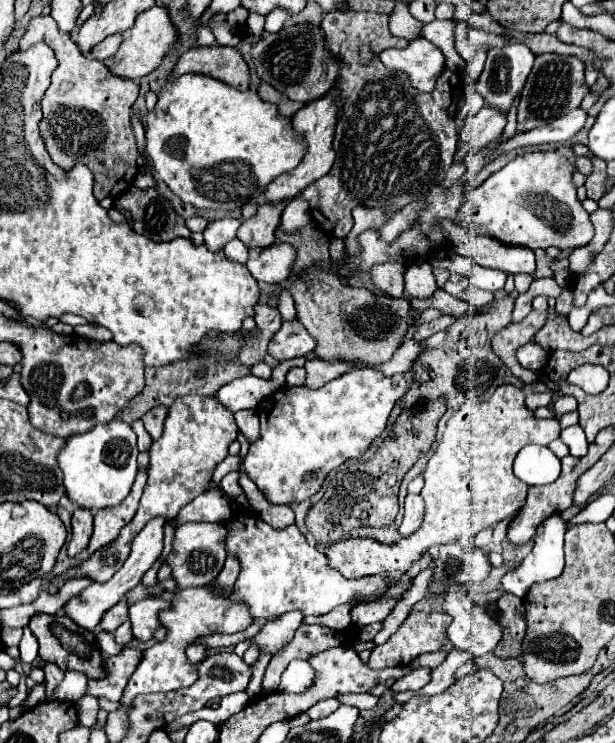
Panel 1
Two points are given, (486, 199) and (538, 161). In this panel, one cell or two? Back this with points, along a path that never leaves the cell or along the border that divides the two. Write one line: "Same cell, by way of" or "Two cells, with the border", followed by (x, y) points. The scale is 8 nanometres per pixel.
Same cell, by way of (511, 190)

